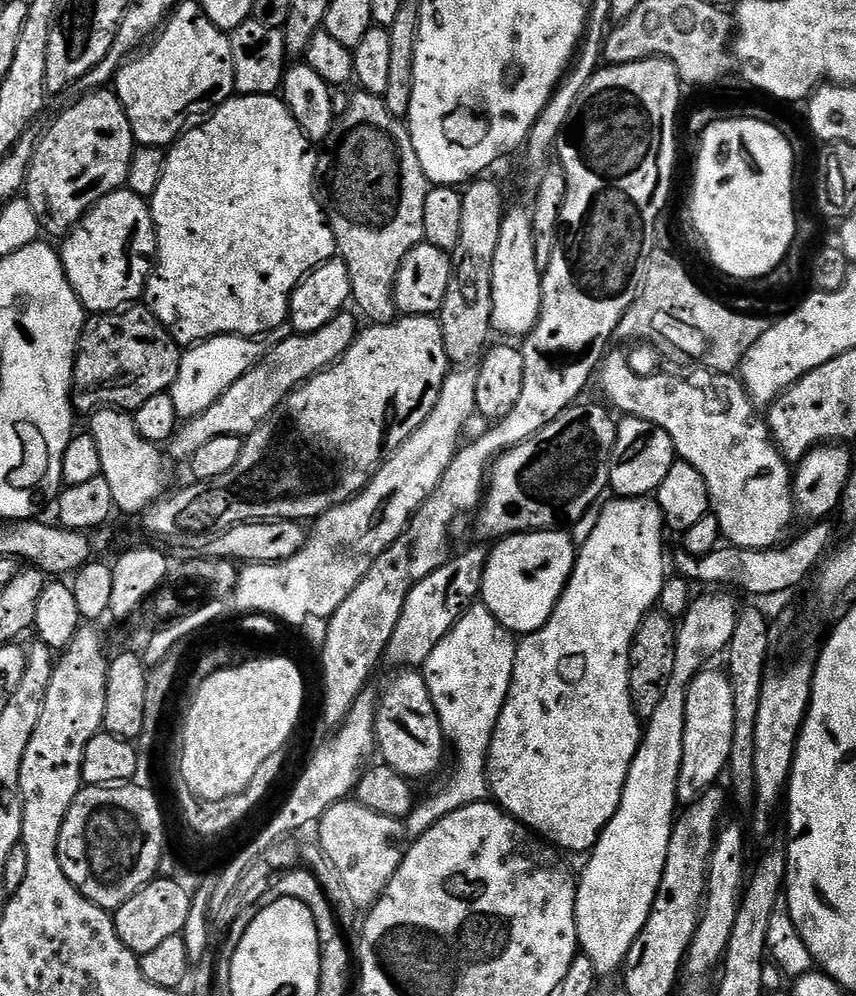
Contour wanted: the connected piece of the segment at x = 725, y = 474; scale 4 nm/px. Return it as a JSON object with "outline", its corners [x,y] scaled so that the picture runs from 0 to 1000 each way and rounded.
{"outline":[[[720,353],[713,354],[710,362],[708,361],[709,357],[700,378],[702,377],[701,382],[706,385],[706,394],[710,397],[709,405],[721,406],[725,415],[764,424],[764,428],[783,436],[791,459],[798,465],[811,468],[815,476],[820,476],[829,510],[839,520],[845,541],[861,550],[908,549],[917,541],[916,533],[928,523],[928,474],[922,463],[911,457],[910,450],[902,445],[902,435],[898,434],[896,425],[890,421],[889,415],[888,418],[883,415],[887,414],[884,407],[874,399],[863,381],[855,376],[833,373],[822,376],[818,386],[807,386],[794,378],[746,378]]]}

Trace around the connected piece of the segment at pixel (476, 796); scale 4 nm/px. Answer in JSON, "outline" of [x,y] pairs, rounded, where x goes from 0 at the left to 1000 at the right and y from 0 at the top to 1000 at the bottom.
{"outline":[[[553,605],[551,609],[546,610],[535,620],[535,624],[521,637],[521,641],[516,641],[516,645],[512,645],[512,649],[507,649],[507,653],[502,657],[502,661],[498,661],[493,668],[493,678],[498,685],[498,693],[502,693],[502,705],[507,705],[507,713],[512,717],[512,725],[519,734],[519,741],[522,750],[526,752],[526,763],[528,759],[528,772],[523,775],[523,780],[519,783],[519,788],[511,795],[505,795],[495,804],[487,806],[480,813],[477,819],[473,819],[470,824],[470,835],[478,844],[493,841],[493,837],[498,837],[498,833],[502,833],[502,829],[507,829],[516,821],[525,819],[530,813],[540,813],[550,807],[564,807],[571,802],[572,792],[570,790],[570,754],[572,753],[572,745],[577,741],[577,733],[582,721],[586,717],[586,709],[593,700],[593,694],[598,688],[598,678],[600,677],[600,665],[603,664],[603,652],[605,643],[597,635],[592,635],[582,624],[582,620],[577,620],[577,616],[572,616],[572,612],[565,605]]]}

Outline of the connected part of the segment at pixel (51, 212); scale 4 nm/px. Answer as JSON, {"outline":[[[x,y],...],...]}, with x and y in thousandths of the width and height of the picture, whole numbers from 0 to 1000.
{"outline":[[[107,90],[84,104],[42,142],[27,196],[40,207],[48,230],[74,239],[124,195],[150,184],[159,140],[143,102],[131,90]]]}

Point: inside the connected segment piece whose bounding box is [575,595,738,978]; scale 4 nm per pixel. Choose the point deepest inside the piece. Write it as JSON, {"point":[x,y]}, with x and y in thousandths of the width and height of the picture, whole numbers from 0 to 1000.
{"point":[717,900]}

